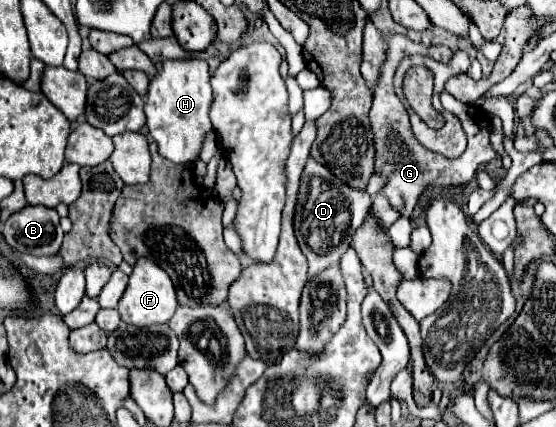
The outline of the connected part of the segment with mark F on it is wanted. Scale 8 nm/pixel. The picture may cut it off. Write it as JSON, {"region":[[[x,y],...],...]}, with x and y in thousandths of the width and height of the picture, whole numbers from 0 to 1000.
{"region":[[[268,604],[246,609],[246,618],[239,623],[239,642],[232,646],[232,665],[225,689],[214,703],[214,735],[218,749],[225,759],[246,763],[246,768],[261,768],[261,763],[275,763],[275,759],[300,759],[311,740],[311,731],[318,726],[318,693],[315,693],[315,674],[308,651],[300,646],[297,632],[290,632],[279,614],[272,614]]]}

